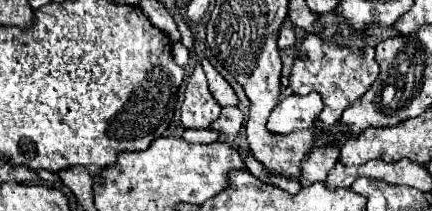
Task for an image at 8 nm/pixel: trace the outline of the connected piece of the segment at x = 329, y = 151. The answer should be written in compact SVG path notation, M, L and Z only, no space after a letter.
M329 144L325 148L313 150L305 160L303 160L303 170L301 170L301 186L309 186L315 180L323 180L327 172L333 168L333 164L339 158L339 144Z

